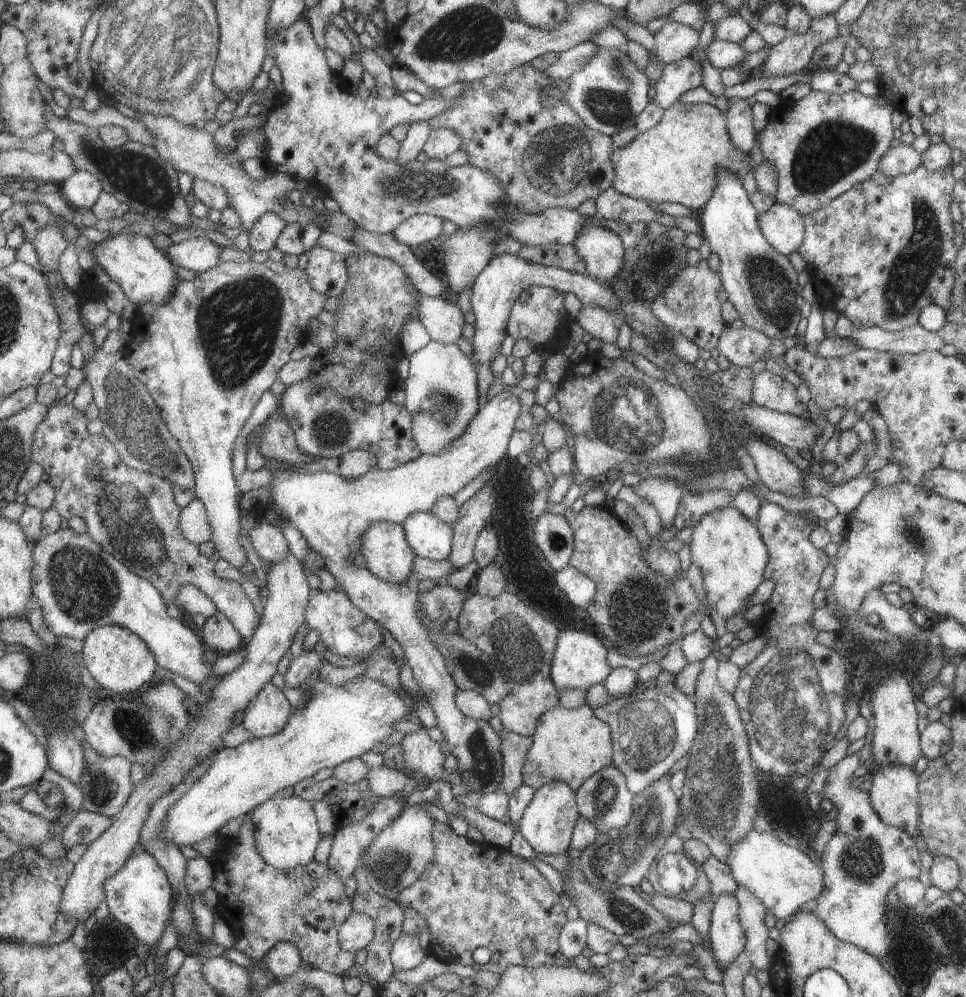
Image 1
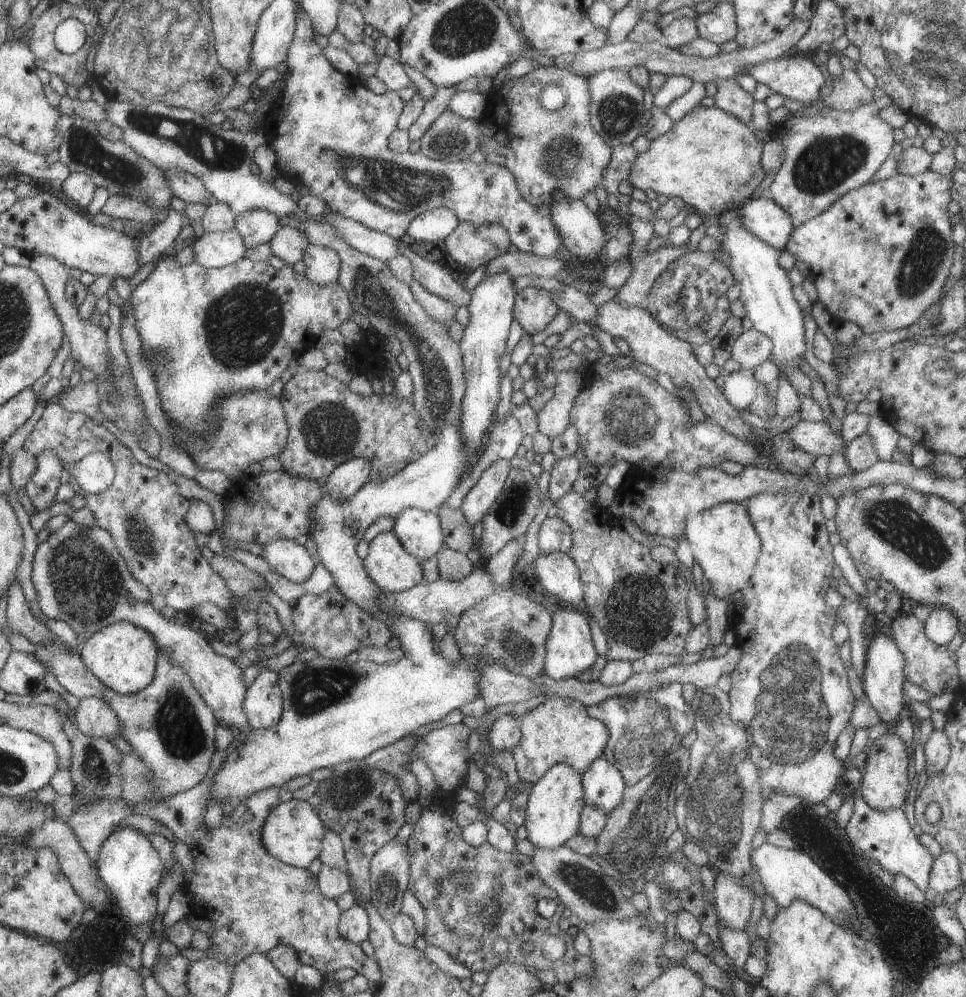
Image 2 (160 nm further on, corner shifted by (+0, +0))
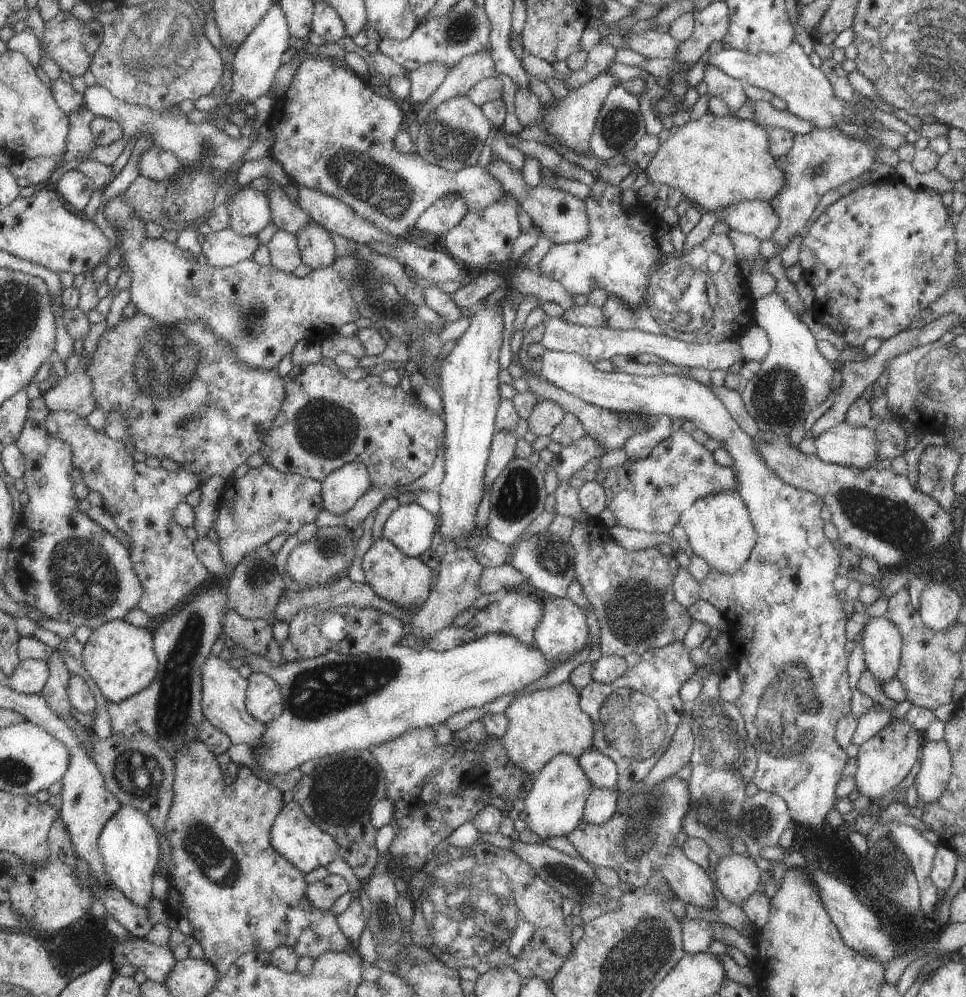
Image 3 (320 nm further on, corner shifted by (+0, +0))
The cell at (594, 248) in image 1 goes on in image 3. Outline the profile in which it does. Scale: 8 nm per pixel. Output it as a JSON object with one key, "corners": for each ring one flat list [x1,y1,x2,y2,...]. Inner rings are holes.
{"corners":[[491,156,490,162,485,168,497,182,500,182,503,192,519,202,523,212,539,227,543,236,550,243,570,243,586,237,589,222,586,205,582,199,575,198,565,191,543,185,541,182,537,186,529,187,523,181,520,171,511,168,509,163,499,157]]}

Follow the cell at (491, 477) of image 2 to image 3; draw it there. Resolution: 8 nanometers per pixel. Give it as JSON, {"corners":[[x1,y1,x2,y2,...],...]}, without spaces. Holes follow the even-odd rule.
{"corners":[[496,430,491,441,490,458,487,461,484,483,489,486,506,462,514,456,515,433,506,430]]}

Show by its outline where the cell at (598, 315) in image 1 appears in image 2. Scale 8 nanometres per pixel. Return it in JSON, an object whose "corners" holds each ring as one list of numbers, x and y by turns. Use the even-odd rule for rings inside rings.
{"corners":[[563,285,561,290,550,294,555,306,561,308,563,312,567,313,567,316,570,315,575,321,591,325,593,318,597,316,597,306,590,302,586,294,583,294,577,288]]}

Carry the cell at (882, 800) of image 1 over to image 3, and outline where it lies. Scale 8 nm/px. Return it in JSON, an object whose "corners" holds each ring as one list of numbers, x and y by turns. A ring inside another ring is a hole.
{"corners":[[891,721,881,727,858,746,855,757,857,770,854,775,854,794,867,796,872,802,873,799,888,793,903,780,903,776,915,764,917,748,919,748,919,734,911,728,909,722]]}

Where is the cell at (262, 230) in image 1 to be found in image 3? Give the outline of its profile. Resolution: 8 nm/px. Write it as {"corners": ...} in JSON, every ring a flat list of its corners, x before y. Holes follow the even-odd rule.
{"corners":[[249,186,239,187,230,201,224,202,228,210,228,226,239,235,256,235,270,223,270,205,263,192]]}

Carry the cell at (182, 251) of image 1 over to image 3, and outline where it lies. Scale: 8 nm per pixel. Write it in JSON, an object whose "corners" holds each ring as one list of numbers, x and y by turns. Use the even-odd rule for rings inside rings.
{"corners":[[229,226,211,231,200,244,206,264,215,268,228,267,251,259,258,245,259,239,256,235,239,235]]}

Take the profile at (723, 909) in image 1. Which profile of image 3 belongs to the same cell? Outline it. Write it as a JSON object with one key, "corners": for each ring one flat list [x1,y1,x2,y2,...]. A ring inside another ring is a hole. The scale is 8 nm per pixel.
{"corners":[[730,852,721,855,713,866,715,882,721,894,740,906,757,889,762,871,746,853]]}

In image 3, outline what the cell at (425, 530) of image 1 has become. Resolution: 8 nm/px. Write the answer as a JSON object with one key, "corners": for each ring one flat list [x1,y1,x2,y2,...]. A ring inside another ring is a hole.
{"corners":[[416,502,399,505,387,517,381,536,408,557,419,557,429,548,437,520]]}

